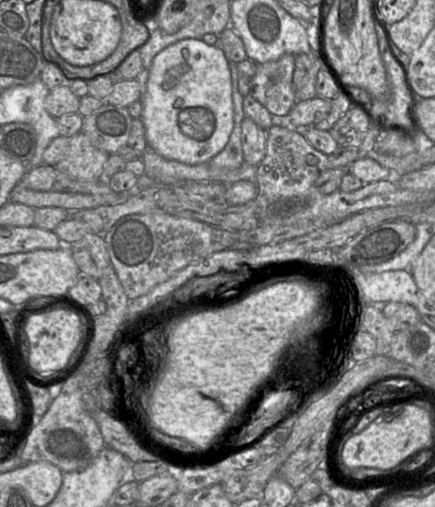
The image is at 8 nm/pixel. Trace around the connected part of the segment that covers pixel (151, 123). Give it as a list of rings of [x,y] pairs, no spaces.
[[[188,38],[173,43],[152,60],[146,91],[141,99],[141,120],[147,145],[157,154],[188,165],[210,162],[229,141],[234,126],[234,106],[229,61],[224,52],[202,39]]]

